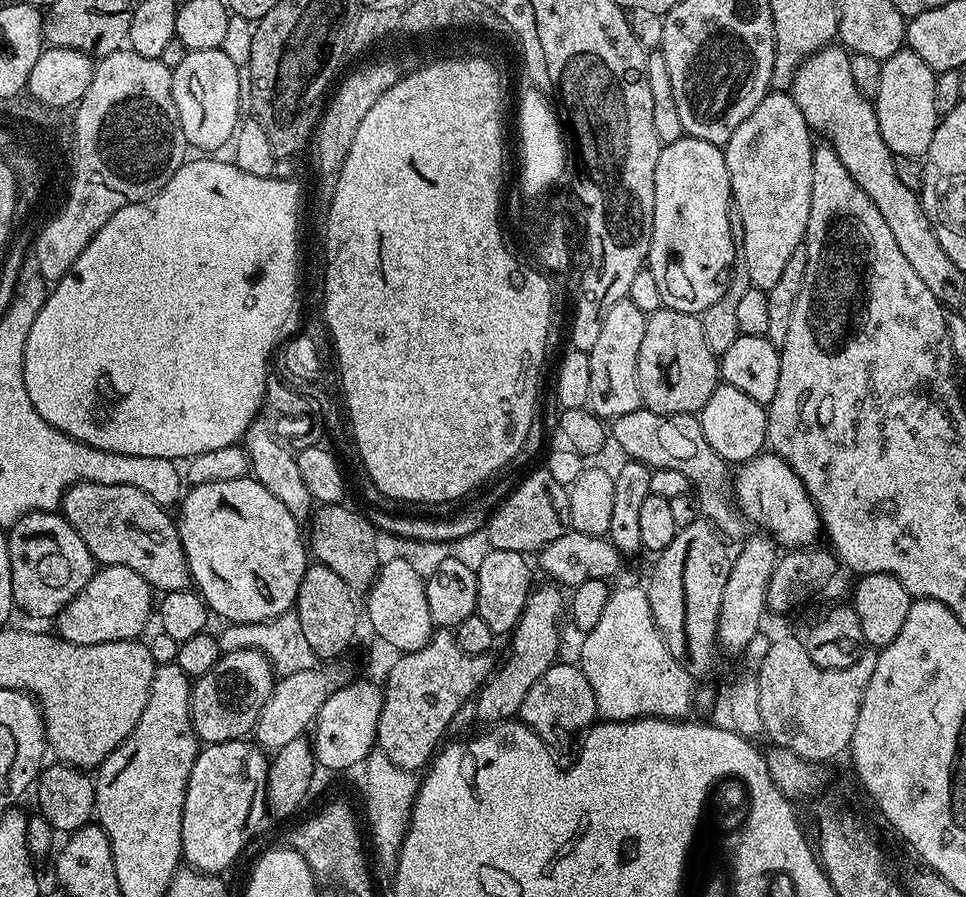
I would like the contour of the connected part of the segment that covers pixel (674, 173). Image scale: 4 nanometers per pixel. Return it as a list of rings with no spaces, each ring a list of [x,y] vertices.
[[[685,134],[661,147],[658,166],[654,166],[654,222],[646,267],[658,281],[663,307],[703,314],[718,302],[718,298],[722,298],[732,277],[734,262],[734,242],[730,242],[730,210],[733,206],[730,174],[726,170],[721,145]]]

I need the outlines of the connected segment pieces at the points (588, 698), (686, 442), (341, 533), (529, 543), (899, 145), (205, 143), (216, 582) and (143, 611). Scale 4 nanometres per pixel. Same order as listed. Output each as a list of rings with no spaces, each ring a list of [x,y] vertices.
[[[557,662],[530,686],[530,694],[522,701],[519,719],[530,730],[534,730],[549,749],[568,748],[576,735],[592,727],[597,719],[594,690],[590,690],[590,682],[586,682],[586,674],[575,663]]]
[[[642,406],[611,421],[610,436],[627,459],[647,464],[651,469],[678,470],[698,497],[694,522],[679,529],[674,542],[655,557],[656,565],[646,583],[646,591],[654,622],[670,654],[674,654],[689,674],[700,678],[711,670],[716,660],[722,590],[746,539],[746,521],[729,495],[730,465],[706,442],[699,419],[690,412],[663,416]]]
[[[347,503],[322,504],[313,511],[310,517],[312,529],[307,529],[306,540],[310,545],[310,552],[319,563],[326,565],[342,582],[352,587],[353,593],[364,594],[376,581],[380,573],[382,555],[376,549],[378,533],[376,525],[367,515],[347,508]]]
[[[547,467],[529,471],[520,485],[513,487],[499,504],[491,509],[486,525],[489,549],[514,550],[525,554],[539,553],[554,538],[562,538],[571,529],[570,498],[565,485],[554,482]]]
[[[907,46],[882,61],[882,79],[874,97],[874,107],[878,130],[882,130],[882,139],[886,141],[886,146],[890,146],[893,156],[920,158],[927,153],[938,123],[934,106],[936,78],[937,73]]]
[[[221,47],[216,49],[206,49],[206,50],[198,50],[194,49],[192,51],[187,51],[185,54],[185,58],[182,59],[182,64],[178,66],[176,69],[172,70],[172,93],[174,94],[174,106],[178,110],[178,122],[182,126],[182,134],[186,134],[186,138],[188,139],[189,145],[193,149],[201,148],[201,153],[204,154],[212,154],[215,148],[220,148],[229,143],[236,135],[236,129],[242,119],[242,113],[240,113],[240,92],[242,96],[242,84],[240,88],[240,74],[242,76],[241,69],[236,66],[234,62],[230,60],[224,53]]]
[[[251,475],[234,478],[234,482],[193,484],[183,493],[182,499],[178,504],[179,508],[178,525],[182,546],[185,548],[185,556],[188,559],[191,583],[194,585],[195,591],[203,596],[205,602],[208,603],[209,609],[215,615],[217,612],[224,619],[224,622],[228,624],[257,624],[258,622],[266,622],[267,620],[278,618],[282,613],[289,611],[295,605],[298,586],[302,582],[302,574],[306,574],[310,563],[310,552],[306,547],[305,537],[302,535],[301,521],[296,520],[294,514],[290,514],[290,510],[286,510],[286,506],[282,506],[282,502],[278,498],[274,498],[274,494],[270,494],[270,490],[266,490],[266,486],[262,486]]]
[[[103,565],[92,573],[90,582],[54,618],[55,631],[60,639],[71,644],[101,644],[134,640],[154,616],[154,589],[122,565]]]

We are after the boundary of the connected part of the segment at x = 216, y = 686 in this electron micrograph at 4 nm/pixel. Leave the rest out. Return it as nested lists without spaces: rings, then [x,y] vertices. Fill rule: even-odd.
[[[243,648],[223,653],[219,662],[193,685],[191,720],[197,739],[210,745],[251,737],[277,679],[266,654],[258,650]]]

